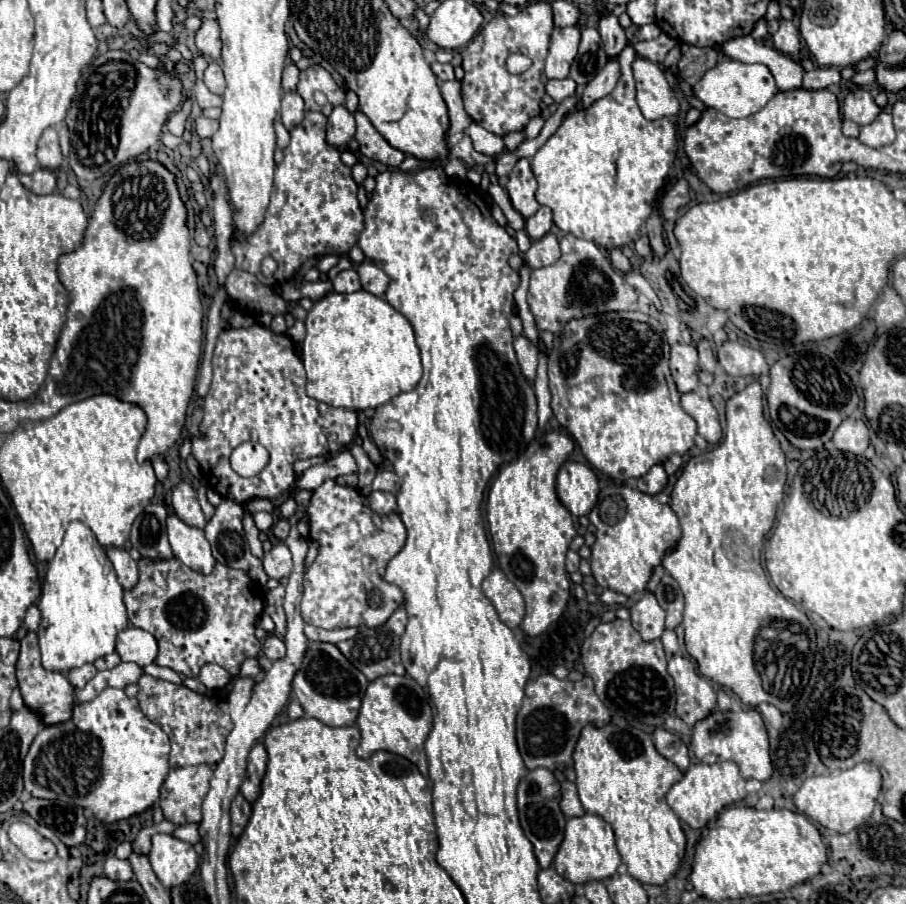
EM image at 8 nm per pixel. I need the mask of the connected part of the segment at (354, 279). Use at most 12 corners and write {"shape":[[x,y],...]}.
{"shape":[[355,269],[341,271],[333,289],[337,293],[353,293],[361,289]]}

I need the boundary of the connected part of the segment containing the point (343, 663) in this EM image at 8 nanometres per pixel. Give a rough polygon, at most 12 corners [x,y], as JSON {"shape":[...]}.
{"shape":[[311,641],[293,679],[305,709],[355,725],[367,677],[337,645]]}

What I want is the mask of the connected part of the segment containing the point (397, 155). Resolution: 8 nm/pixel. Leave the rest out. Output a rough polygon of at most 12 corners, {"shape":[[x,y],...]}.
{"shape":[[355,111],[359,151],[399,167],[407,157],[391,147],[365,113]]}

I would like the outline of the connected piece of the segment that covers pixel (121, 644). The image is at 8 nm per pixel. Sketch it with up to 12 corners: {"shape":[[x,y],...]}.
{"shape":[[143,629],[117,633],[121,661],[145,667],[157,657],[157,641]]}

